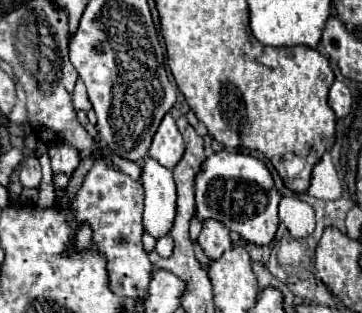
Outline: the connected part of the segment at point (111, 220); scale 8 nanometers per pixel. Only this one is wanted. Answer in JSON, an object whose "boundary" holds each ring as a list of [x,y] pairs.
{"boundary":[[[96,161],[88,171],[82,187],[74,197],[74,211],[76,221],[82,225],[88,221],[92,225],[92,249],[98,249],[108,259],[108,275],[110,275],[110,289],[122,297],[144,297],[150,273],[154,265],[150,263],[144,247],[142,247],[142,185],[128,175],[116,171],[108,161]]]}

